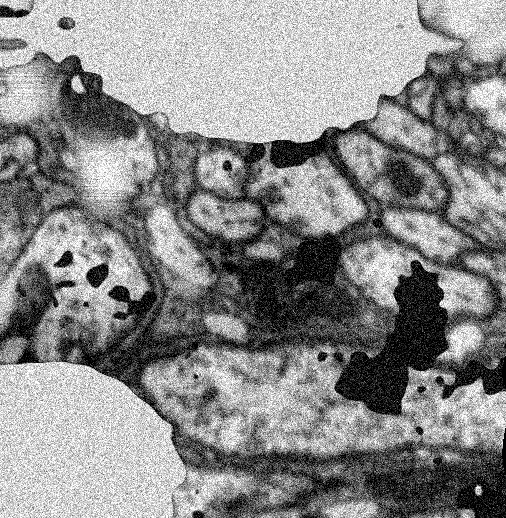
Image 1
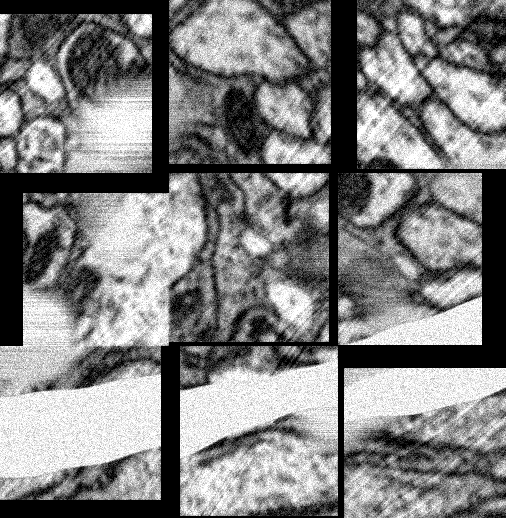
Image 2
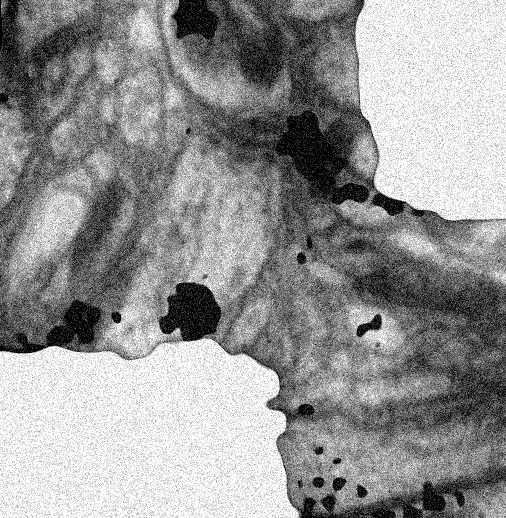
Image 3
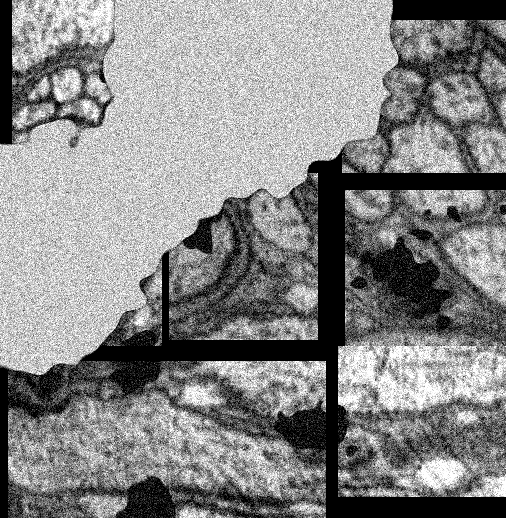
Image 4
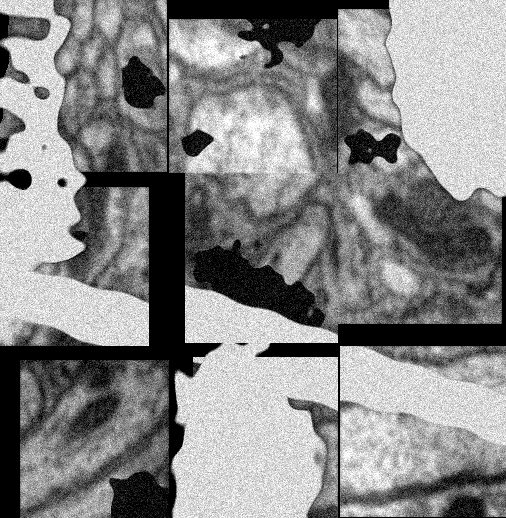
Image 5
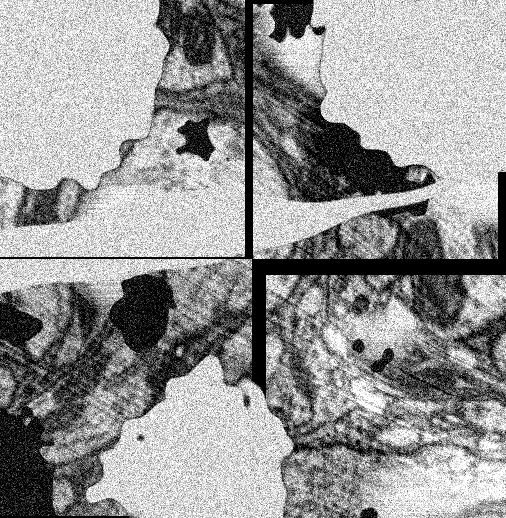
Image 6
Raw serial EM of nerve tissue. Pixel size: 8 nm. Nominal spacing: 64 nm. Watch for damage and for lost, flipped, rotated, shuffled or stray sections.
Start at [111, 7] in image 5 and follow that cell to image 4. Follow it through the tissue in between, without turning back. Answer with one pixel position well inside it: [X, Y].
[99, 89]

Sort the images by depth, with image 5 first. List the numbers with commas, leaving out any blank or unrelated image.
5, 6, 3, 2, 1, 4

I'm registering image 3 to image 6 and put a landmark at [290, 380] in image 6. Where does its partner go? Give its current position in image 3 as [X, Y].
[284, 322]

